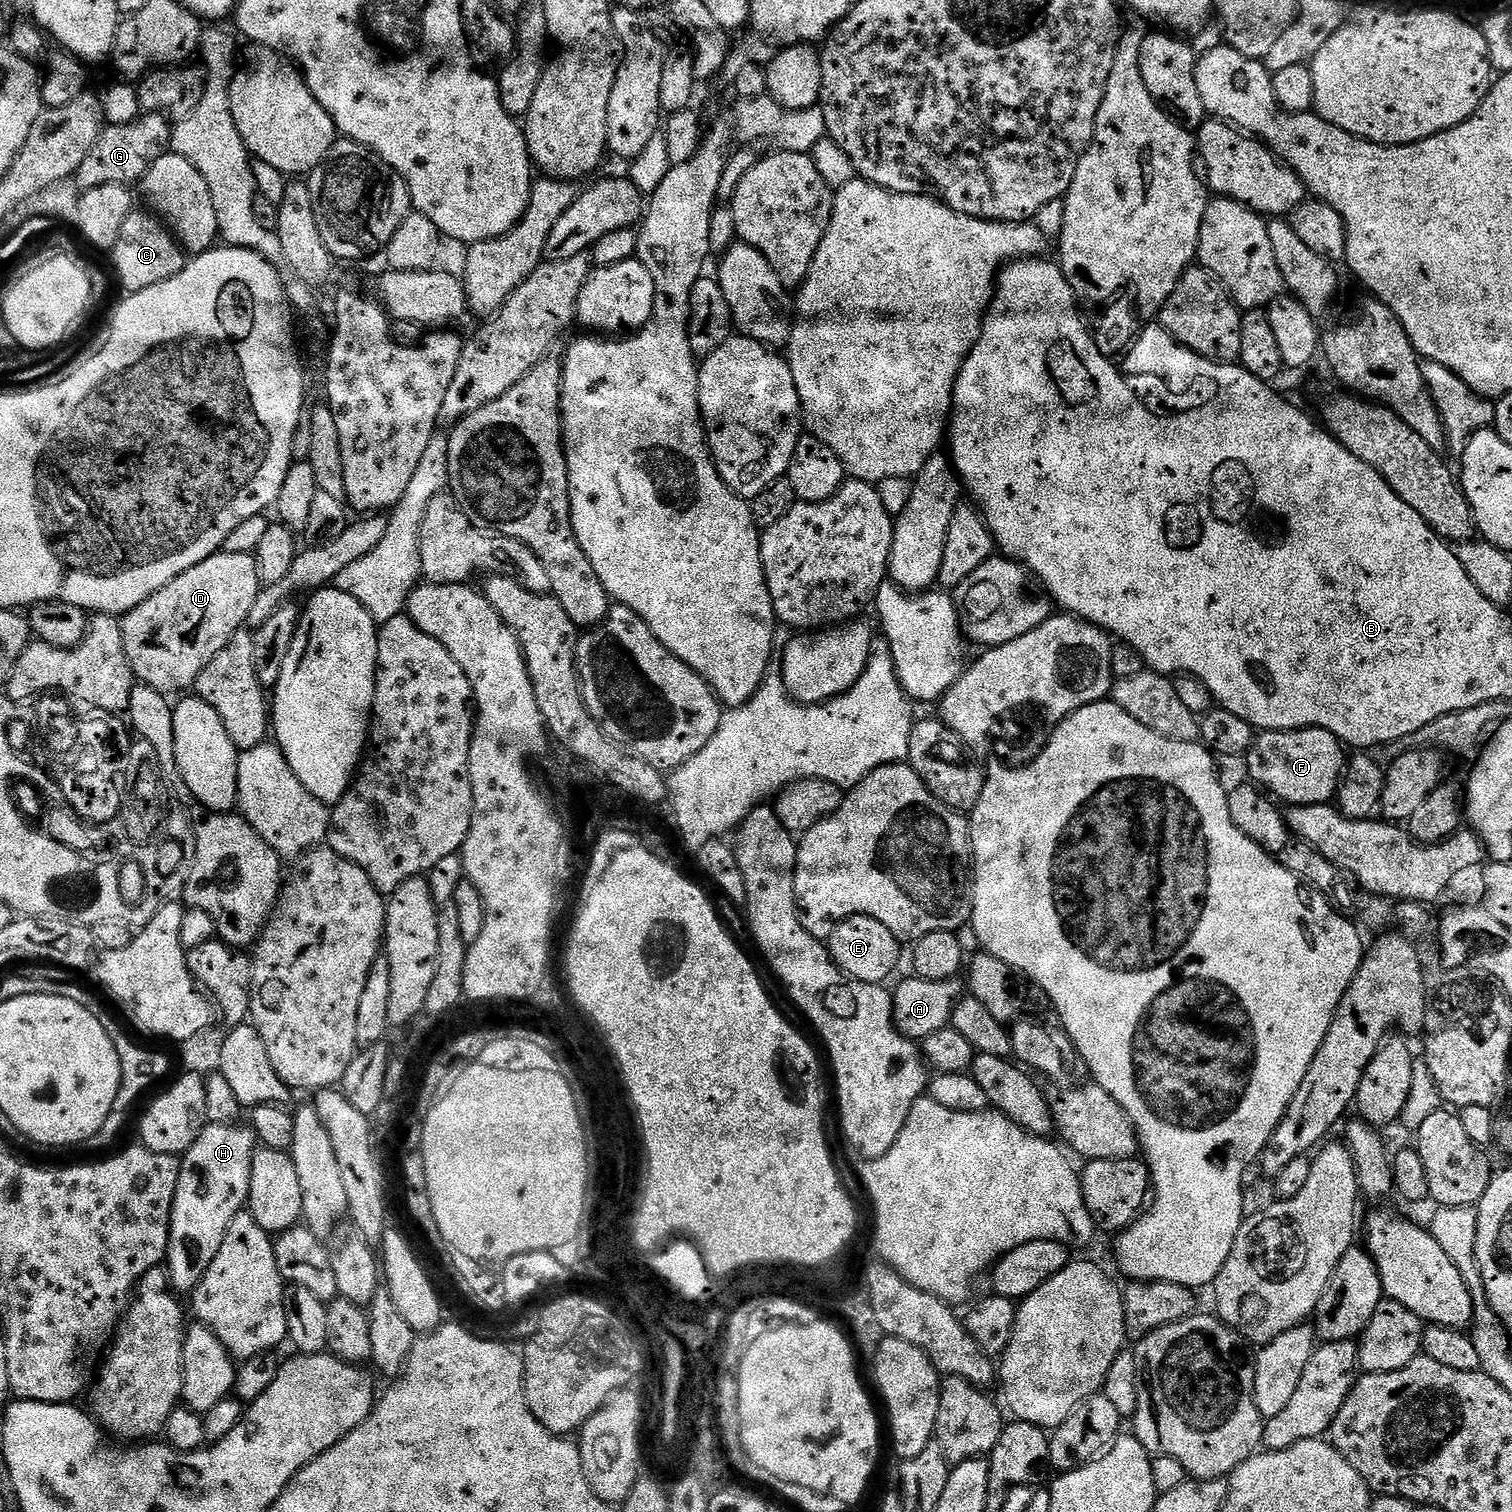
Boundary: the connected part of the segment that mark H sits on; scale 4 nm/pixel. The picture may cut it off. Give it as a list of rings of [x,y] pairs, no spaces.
[[[239,1123],[205,1124],[194,1146],[190,1146],[180,1160],[178,1190],[174,1194],[166,1261],[168,1279],[177,1293],[191,1294],[198,1286],[198,1282],[202,1282],[206,1270],[210,1270],[210,1262],[214,1262],[218,1250],[222,1247],[222,1238],[226,1238],[226,1230],[230,1222],[234,1222],[236,1215],[247,1205],[250,1190],[250,1162],[256,1153],[258,1141],[251,1127],[240,1127]]]

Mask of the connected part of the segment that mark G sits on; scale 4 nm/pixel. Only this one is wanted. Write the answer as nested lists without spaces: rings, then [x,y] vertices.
[[[144,114],[132,124],[108,124],[104,133],[94,142],[90,154],[86,154],[86,162],[78,166],[74,180],[80,183],[81,189],[87,190],[94,186],[110,186],[111,184],[126,184],[129,186],[140,182],[147,171],[169,151],[172,142],[173,125],[164,114]]]

